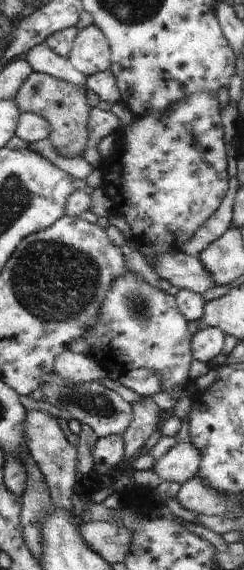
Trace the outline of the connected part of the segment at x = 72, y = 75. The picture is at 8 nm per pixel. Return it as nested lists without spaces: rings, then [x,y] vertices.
[[[46,42],[35,45],[24,59],[30,63],[34,72],[52,74],[79,86],[86,85],[87,75],[76,69],[68,58],[60,57]]]

